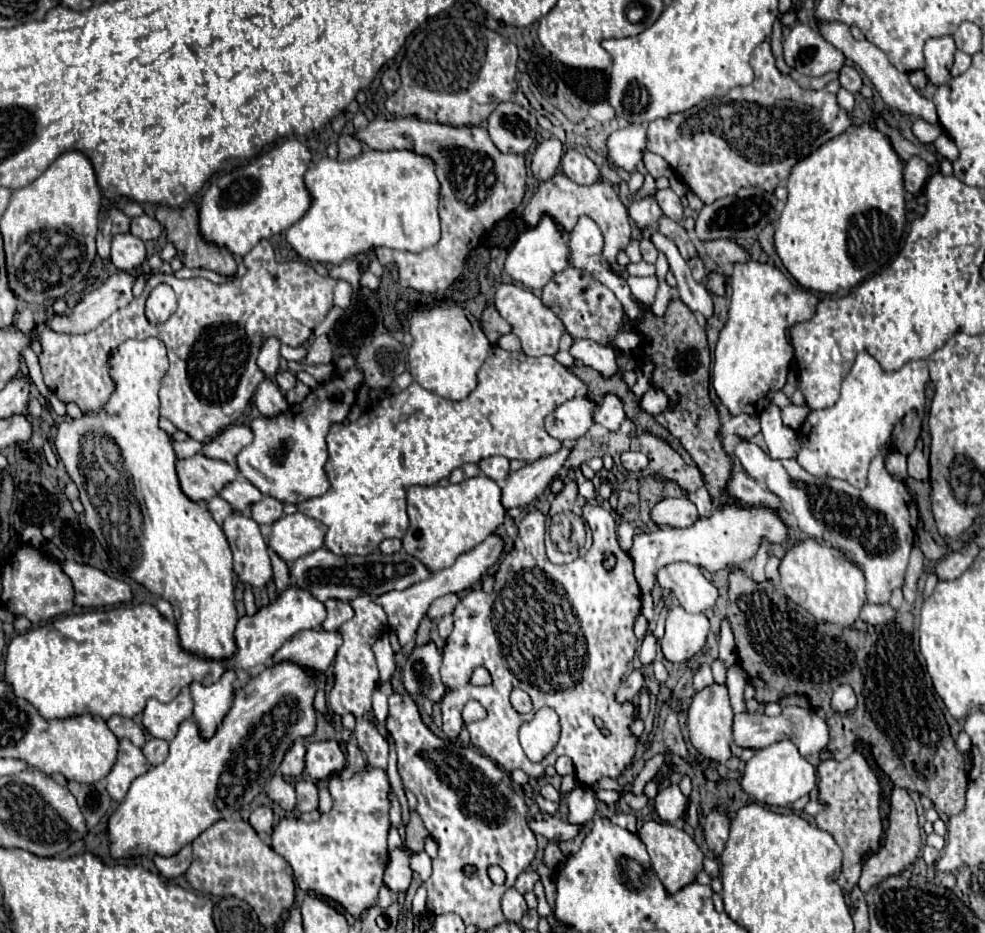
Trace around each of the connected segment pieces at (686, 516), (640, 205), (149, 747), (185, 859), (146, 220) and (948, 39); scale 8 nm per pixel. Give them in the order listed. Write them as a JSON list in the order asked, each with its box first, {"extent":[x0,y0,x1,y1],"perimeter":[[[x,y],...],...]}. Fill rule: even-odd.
[{"extent":[651,498,697,528],"perimeter":[[[663,498],[651,510],[651,520],[657,526],[685,528],[697,520],[697,508],[687,498]]]},{"extent":[629,194,663,228],"perimeter":[[[655,194],[651,196],[645,196],[641,200],[635,200],[631,206],[629,206],[629,216],[637,222],[639,228],[649,228],[649,226],[655,226],[657,220],[663,216],[657,200],[655,200]]]},{"extent":[143,738,169,766],"perimeter":[[[151,738],[151,740],[143,746],[143,754],[145,754],[147,760],[151,762],[151,766],[161,764],[161,762],[167,758],[167,752],[169,752],[169,744],[167,744],[165,740],[159,740],[159,738]]]},{"extent":[153,846,191,878],"perimeter":[[[183,846],[175,856],[153,856],[153,862],[157,866],[157,870],[165,876],[165,878],[177,878],[181,874],[187,872],[189,864],[191,864],[191,846]]]},{"extent":[131,214,163,242],"perimeter":[[[147,214],[131,218],[131,234],[137,236],[137,238],[141,238],[143,242],[157,240],[157,236],[161,234],[161,230],[163,230],[161,224],[155,218],[147,216]]]},{"extent":[925,36,955,86],"perimeter":[[[939,36],[939,38],[929,38],[925,44],[925,74],[931,84],[941,86],[945,84],[949,76],[949,68],[953,64],[953,54],[955,54],[955,42],[953,36]]]}]

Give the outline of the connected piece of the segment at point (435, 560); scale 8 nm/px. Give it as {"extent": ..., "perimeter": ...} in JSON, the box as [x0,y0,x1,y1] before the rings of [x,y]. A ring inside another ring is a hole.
{"extent":[403,474,507,572],"perimeter":[[[483,474],[449,486],[413,486],[407,492],[407,512],[411,526],[403,538],[403,548],[431,572],[451,566],[459,554],[469,552],[493,534],[507,516],[501,504],[501,488]]]}

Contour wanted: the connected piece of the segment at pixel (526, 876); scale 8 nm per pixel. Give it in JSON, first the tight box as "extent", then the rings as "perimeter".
{"extent":[515,870,539,894],"perimeter":[[[525,870],[525,872],[519,874],[519,878],[517,878],[517,882],[515,882],[515,888],[517,888],[521,894],[531,892],[537,880],[539,880],[539,874],[537,874],[535,870]]]}

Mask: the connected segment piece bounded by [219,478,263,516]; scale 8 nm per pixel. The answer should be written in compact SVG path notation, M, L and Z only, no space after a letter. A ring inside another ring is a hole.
M237 478L229 484L225 484L225 488L219 492L219 496L223 500L227 500L233 510L237 510L245 516L249 516L251 506L263 498L263 494L245 478Z

